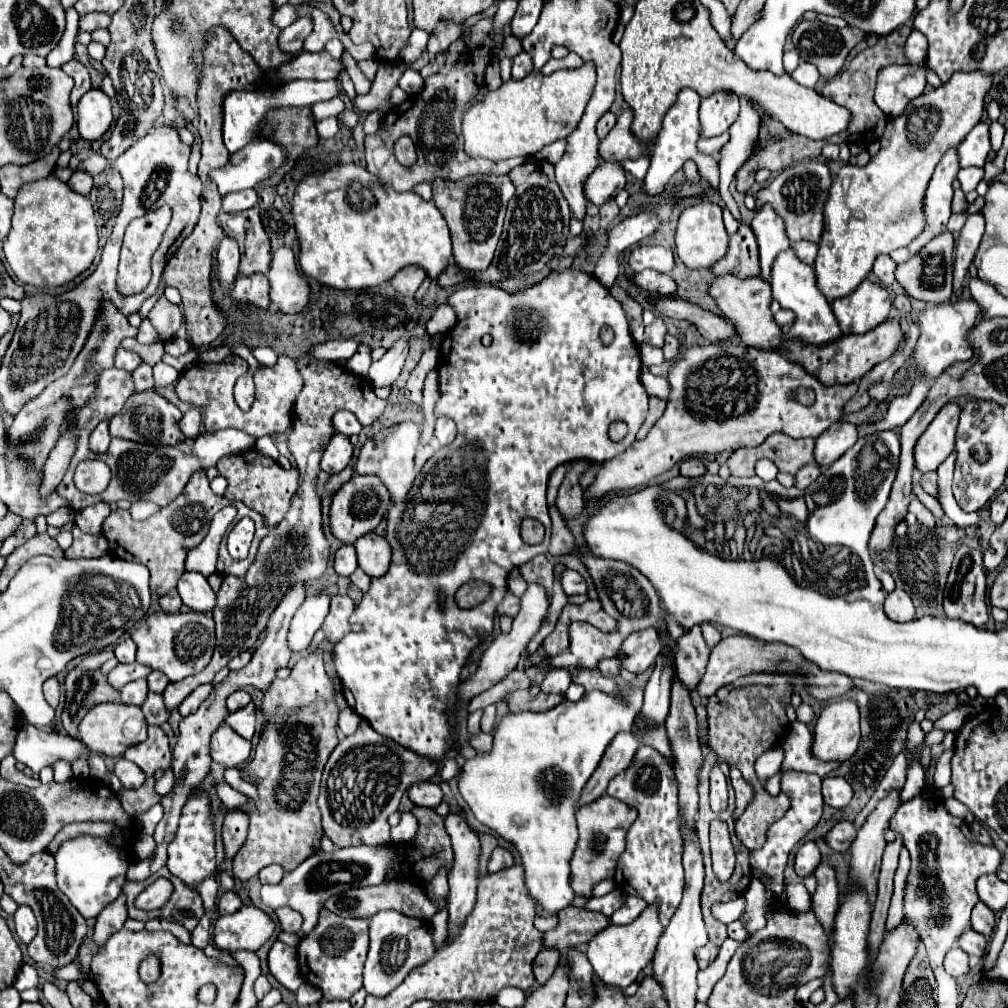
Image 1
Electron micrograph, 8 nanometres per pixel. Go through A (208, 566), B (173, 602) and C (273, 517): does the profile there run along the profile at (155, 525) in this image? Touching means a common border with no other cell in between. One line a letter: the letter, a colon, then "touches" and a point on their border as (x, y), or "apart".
A: touches (201, 541)
B: touches (167, 592)
C: touches (227, 498)

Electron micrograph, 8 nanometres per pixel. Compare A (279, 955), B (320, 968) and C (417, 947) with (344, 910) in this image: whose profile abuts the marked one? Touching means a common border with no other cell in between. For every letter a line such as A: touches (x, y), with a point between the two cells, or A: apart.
A: apart
B: touches (344, 916)
C: touches (399, 912)

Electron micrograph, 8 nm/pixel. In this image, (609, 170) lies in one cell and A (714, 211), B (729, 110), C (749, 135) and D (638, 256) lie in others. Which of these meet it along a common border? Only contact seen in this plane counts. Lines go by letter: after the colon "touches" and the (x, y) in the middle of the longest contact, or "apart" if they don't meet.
A: apart
B: apart
C: apart
D: apart

